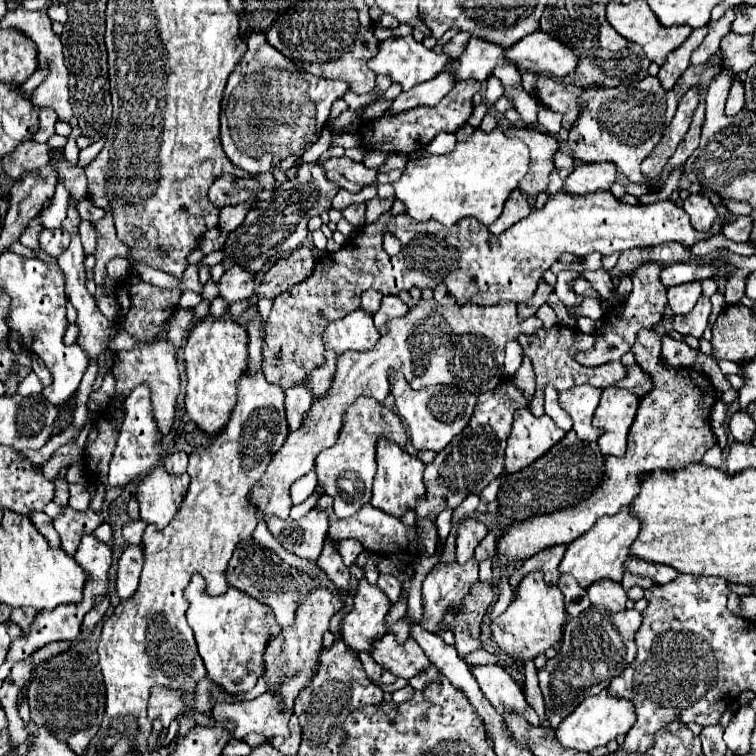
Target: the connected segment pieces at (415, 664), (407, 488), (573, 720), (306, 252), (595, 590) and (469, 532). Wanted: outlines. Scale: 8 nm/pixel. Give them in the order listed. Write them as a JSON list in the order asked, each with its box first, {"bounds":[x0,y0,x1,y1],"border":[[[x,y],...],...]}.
[{"bounds":[370,632,430,678],"border":[[[386,632],[382,638],[372,642],[370,654],[380,666],[392,670],[394,676],[402,678],[412,678],[426,666],[430,666],[426,654],[420,650],[414,638],[408,638],[404,644],[398,644],[392,632]]]},{"bounds":[370,440,426,518],"border":[[[380,440],[376,446],[376,462],[378,462],[378,472],[374,478],[374,494],[370,504],[394,518],[402,518],[408,510],[416,508],[416,500],[424,498],[426,488],[422,480],[424,464],[418,458],[412,458],[408,452],[400,450],[394,442],[390,440]]]},{"bounds":[556,690,636,752],"border":[[[606,690],[600,692],[598,696],[586,698],[556,730],[558,742],[566,748],[574,748],[580,752],[590,752],[598,746],[606,746],[610,740],[614,740],[620,734],[626,734],[632,726],[636,724],[636,712],[634,704],[626,698],[616,698],[610,696]]]},{"bounds":[256,246,314,300],"border":[[[300,246],[288,258],[280,258],[264,274],[264,280],[256,288],[256,294],[262,296],[262,298],[272,298],[274,300],[278,294],[288,290],[290,286],[308,278],[308,274],[312,274],[312,270],[314,270],[312,252],[310,252],[310,248]]]},{"bounds":[588,580,626,612],"border":[[[598,580],[598,582],[592,582],[592,586],[588,586],[588,596],[590,596],[590,602],[594,606],[604,606],[612,612],[620,612],[626,608],[626,592],[622,588],[620,582],[614,582],[614,580]]]},{"bounds":[456,516,488,562],"border":[[[472,516],[464,518],[456,530],[456,558],[458,558],[458,562],[466,562],[468,558],[472,558],[476,546],[482,542],[482,538],[486,534],[488,534],[488,528],[480,520],[476,520]]]}]

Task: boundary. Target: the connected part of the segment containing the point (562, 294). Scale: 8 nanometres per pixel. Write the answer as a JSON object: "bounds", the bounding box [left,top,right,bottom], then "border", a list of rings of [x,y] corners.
{"bounds":[556,272,580,310],"border":[[[560,272],[558,274],[558,282],[556,282],[556,296],[566,304],[568,310],[574,310],[576,306],[576,294],[572,290],[572,284],[574,284],[574,278],[578,278],[580,274],[578,272]]]}

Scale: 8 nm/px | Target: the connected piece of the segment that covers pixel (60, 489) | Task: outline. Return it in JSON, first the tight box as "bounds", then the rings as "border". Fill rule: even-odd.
{"bounds":[53,472,69,506],"border":[[[58,472],[58,476],[54,478],[54,484],[56,484],[56,491],[53,501],[60,506],[67,505],[69,498],[68,482],[66,482],[66,478],[64,478],[62,472]]]}

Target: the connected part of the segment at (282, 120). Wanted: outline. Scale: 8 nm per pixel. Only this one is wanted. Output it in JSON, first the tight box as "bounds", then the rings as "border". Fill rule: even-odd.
{"bounds":[220,32,348,176],"border":[[[252,32],[246,42],[248,50],[224,90],[220,138],[226,156],[238,168],[256,176],[296,164],[306,148],[318,140],[332,102],[348,92],[348,82],[306,74],[282,52],[272,48],[262,32]]]}

